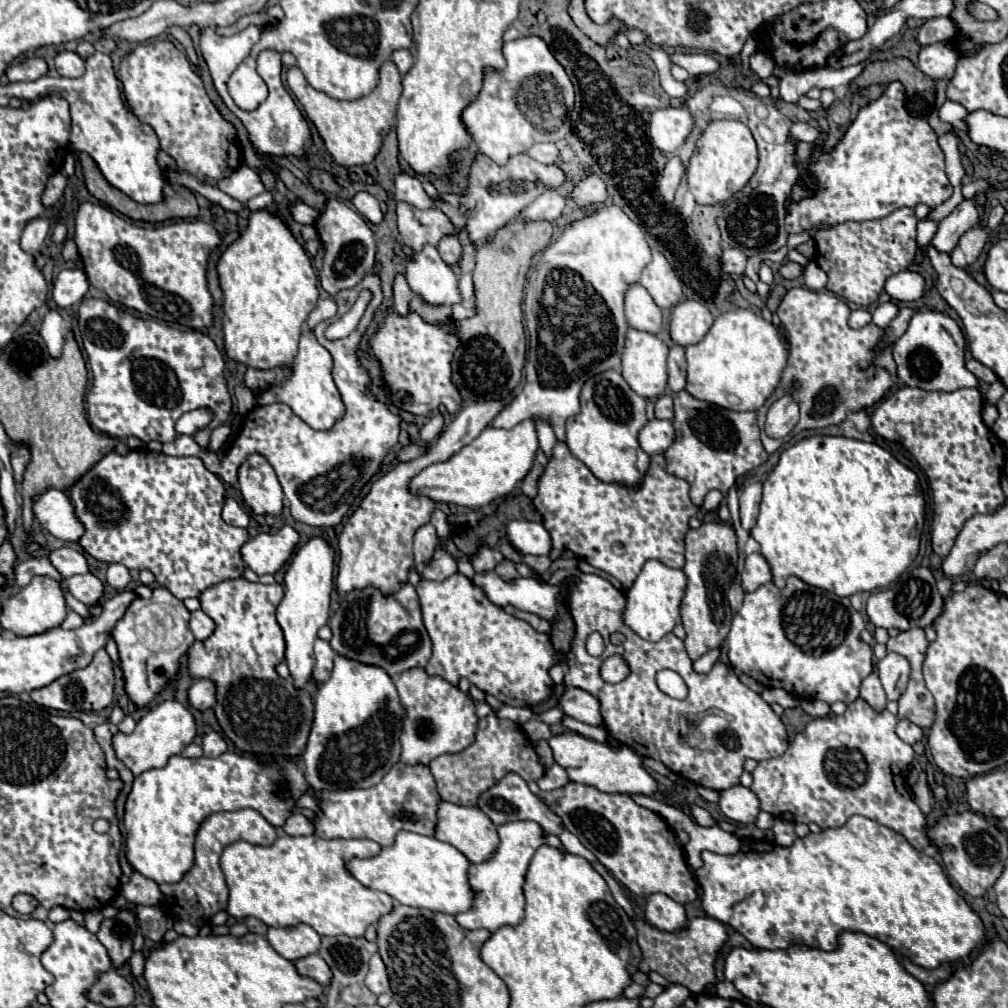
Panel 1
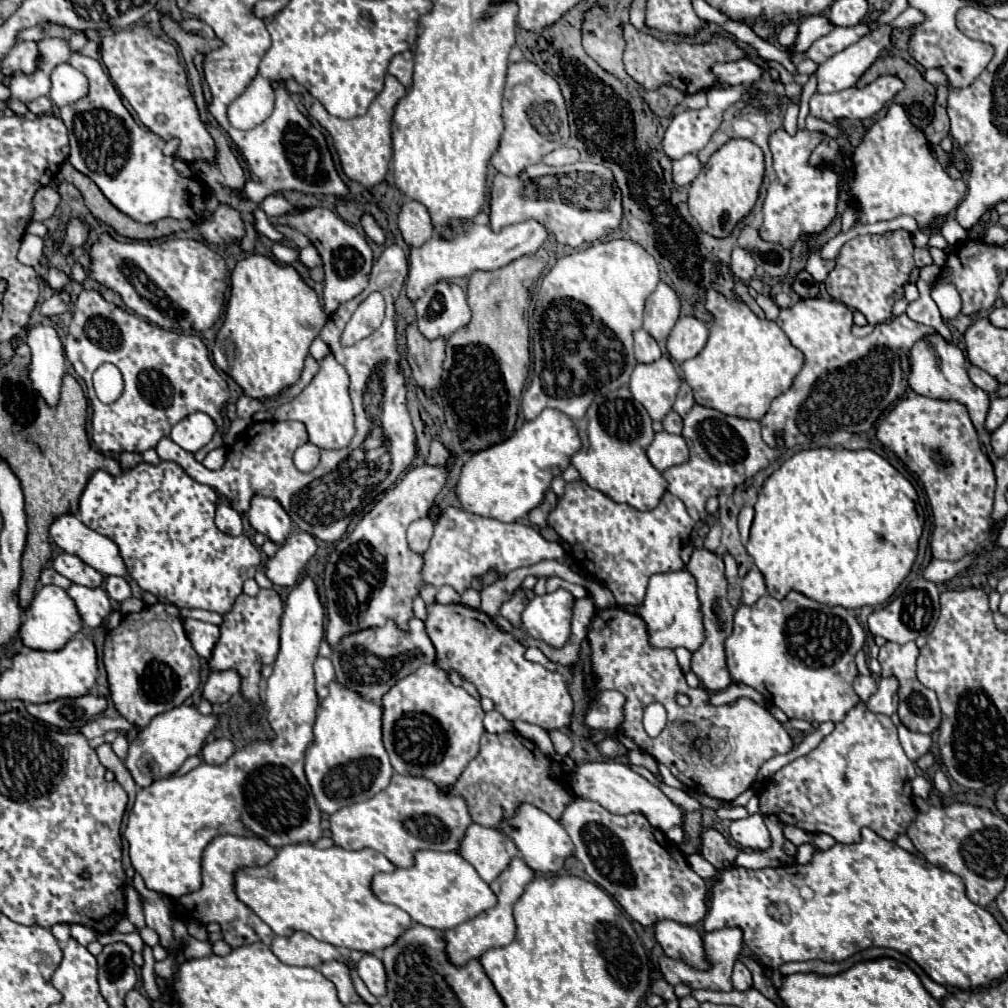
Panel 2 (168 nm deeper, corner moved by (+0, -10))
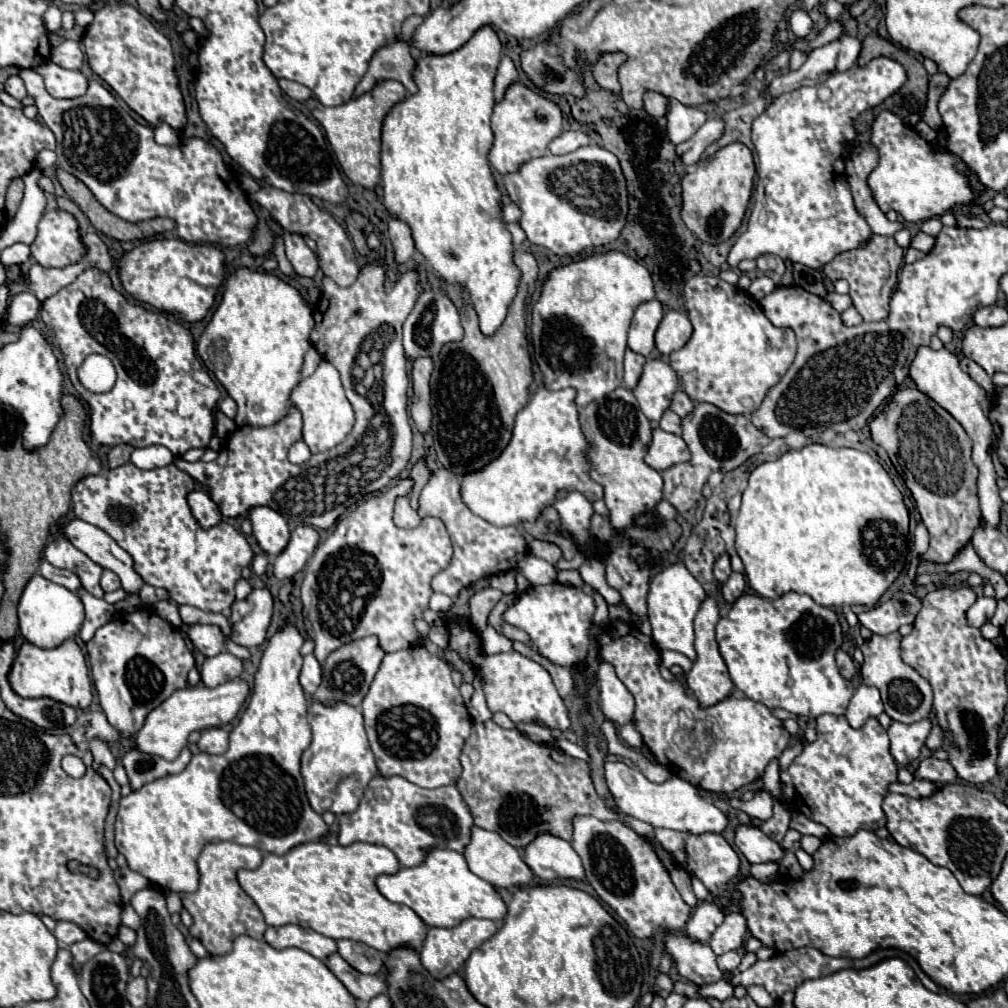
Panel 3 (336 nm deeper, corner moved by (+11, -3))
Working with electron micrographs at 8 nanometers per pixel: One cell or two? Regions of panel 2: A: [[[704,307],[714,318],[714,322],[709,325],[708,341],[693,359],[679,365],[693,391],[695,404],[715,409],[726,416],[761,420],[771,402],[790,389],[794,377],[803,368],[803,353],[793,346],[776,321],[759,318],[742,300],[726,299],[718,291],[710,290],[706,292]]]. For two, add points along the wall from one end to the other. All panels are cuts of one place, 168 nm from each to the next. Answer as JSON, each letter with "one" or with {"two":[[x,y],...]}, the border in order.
{"A":"one"}

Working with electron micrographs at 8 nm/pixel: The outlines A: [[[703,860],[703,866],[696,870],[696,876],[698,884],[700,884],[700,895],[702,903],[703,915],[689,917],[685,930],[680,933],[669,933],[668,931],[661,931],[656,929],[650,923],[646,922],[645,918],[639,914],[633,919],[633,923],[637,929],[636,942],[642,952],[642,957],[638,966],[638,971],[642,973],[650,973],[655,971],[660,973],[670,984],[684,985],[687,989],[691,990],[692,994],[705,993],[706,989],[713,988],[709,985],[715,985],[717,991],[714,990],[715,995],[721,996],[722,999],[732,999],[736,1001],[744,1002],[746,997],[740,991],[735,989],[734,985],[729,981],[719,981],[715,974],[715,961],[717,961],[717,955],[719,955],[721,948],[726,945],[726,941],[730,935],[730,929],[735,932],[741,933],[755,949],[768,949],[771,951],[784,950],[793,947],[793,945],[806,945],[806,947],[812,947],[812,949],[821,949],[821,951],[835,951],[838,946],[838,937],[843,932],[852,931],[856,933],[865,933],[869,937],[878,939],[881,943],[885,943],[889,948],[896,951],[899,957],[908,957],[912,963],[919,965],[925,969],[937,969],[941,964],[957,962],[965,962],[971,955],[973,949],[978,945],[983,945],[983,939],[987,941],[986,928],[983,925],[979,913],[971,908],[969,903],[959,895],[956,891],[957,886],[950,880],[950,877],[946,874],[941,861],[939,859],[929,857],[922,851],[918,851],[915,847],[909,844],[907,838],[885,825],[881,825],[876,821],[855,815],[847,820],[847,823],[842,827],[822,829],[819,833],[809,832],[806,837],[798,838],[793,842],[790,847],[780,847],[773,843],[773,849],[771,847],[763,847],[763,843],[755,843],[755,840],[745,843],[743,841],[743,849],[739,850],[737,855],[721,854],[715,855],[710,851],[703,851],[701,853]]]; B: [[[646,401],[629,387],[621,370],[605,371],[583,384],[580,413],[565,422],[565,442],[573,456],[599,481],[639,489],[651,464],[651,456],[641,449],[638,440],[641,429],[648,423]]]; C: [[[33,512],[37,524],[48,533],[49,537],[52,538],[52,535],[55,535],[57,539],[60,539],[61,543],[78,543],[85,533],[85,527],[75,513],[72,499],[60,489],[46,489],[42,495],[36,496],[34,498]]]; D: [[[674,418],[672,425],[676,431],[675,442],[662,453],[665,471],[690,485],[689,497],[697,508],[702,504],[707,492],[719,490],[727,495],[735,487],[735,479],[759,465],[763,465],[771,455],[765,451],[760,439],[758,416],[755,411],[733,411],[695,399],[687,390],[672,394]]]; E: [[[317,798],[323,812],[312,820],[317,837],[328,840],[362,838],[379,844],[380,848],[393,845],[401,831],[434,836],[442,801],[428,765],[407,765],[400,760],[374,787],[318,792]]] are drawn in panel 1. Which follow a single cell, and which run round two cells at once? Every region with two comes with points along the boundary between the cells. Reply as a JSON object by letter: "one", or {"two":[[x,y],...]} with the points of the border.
{"A":{"two":[[703,915],[705,914],[720,920],[729,929]]},"B":"one","C":"one","D":"one","E":"one"}

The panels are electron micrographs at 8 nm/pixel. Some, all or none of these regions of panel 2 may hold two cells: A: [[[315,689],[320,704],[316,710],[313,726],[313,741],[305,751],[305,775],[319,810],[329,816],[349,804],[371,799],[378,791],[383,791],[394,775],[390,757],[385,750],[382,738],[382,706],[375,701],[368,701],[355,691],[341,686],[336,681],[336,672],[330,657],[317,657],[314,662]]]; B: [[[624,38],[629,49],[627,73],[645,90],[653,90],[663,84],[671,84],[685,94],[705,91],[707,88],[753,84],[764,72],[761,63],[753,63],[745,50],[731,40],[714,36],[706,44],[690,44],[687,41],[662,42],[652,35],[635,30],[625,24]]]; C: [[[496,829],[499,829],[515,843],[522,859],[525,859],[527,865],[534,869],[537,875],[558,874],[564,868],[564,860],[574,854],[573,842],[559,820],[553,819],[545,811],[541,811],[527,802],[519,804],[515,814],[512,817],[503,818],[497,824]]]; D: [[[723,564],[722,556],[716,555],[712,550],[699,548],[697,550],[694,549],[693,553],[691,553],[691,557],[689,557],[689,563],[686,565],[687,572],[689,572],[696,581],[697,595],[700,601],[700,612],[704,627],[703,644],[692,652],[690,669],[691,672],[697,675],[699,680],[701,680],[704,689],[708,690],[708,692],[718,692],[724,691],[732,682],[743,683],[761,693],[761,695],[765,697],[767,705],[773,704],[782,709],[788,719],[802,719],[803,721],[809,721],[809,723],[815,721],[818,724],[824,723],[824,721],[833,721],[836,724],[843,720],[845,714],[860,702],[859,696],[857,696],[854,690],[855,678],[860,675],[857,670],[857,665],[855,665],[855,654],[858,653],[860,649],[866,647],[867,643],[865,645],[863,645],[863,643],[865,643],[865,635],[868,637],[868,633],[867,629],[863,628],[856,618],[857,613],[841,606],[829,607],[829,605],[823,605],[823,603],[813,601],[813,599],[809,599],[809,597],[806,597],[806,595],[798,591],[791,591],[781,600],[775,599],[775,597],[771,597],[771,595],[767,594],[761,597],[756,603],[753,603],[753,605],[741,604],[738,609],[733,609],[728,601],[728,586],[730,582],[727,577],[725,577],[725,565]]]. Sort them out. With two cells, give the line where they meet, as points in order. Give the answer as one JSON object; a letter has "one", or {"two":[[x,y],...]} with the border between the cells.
{"A":{"two":[[335,680],[327,686],[328,695],[320,700]]},"B":{"two":[[747,56],[737,60],[716,61],[709,68],[719,81],[729,86]]},"C":"one","D":{"two":[[736,609],[733,616],[732,630],[723,645],[725,663],[732,681]]}}

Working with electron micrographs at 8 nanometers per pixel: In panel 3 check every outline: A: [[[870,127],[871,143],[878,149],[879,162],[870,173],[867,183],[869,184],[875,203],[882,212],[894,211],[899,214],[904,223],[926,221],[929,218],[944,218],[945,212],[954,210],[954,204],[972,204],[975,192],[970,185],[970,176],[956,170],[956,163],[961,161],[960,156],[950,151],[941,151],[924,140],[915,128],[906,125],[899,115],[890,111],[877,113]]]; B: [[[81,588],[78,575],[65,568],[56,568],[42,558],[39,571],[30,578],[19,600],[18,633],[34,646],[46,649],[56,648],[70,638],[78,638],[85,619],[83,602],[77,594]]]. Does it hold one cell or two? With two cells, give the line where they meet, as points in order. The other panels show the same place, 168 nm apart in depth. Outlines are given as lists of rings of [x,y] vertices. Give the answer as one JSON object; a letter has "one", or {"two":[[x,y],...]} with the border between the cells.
{"A":"one","B":{"two":[[37,572],[57,583],[76,593]]}}

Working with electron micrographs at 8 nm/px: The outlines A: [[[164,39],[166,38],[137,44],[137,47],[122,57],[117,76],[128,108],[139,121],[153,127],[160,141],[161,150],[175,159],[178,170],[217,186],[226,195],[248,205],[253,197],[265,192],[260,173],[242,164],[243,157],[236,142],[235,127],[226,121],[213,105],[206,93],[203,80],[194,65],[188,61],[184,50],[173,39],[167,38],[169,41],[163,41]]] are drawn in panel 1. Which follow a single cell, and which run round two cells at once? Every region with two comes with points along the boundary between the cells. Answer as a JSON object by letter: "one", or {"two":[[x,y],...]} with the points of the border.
{"A":{"two":[[241,164],[227,176],[223,176],[216,185]]}}

